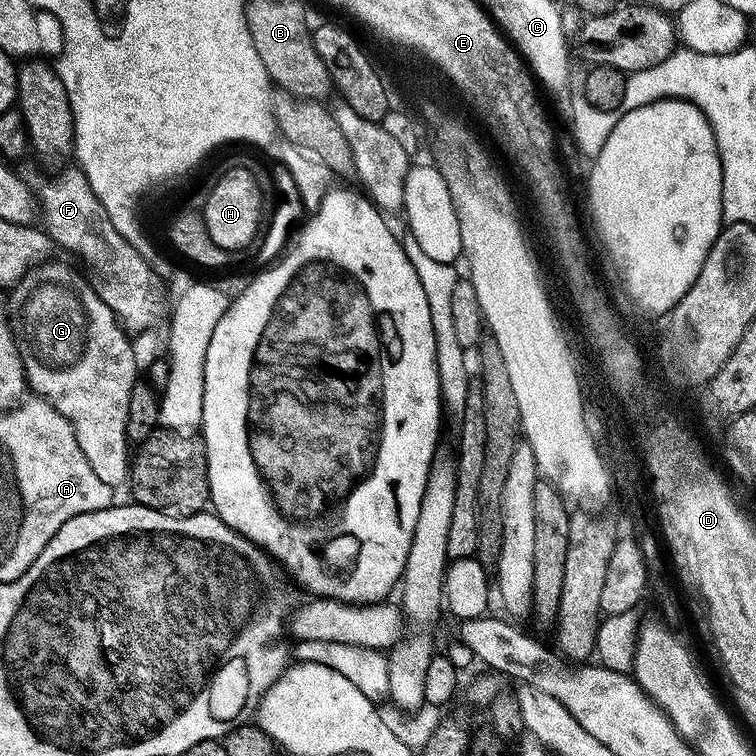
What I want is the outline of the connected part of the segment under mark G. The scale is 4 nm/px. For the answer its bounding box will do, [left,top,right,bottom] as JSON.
[6,274,138,490]

